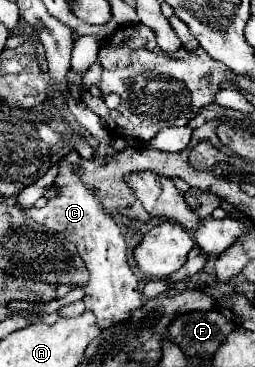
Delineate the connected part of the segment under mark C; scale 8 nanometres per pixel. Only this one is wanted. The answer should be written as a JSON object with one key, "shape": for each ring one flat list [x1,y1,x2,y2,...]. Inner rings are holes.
{"shape":[[61,157,57,165,59,165,59,173,55,177,57,195,43,209,31,207,27,215,49,229,63,233,79,249,79,255,83,257,87,271,91,275,89,283,85,285,83,303,87,311,95,313,97,325,105,329,125,321,135,309,143,305,141,291,137,289,139,279,135,277,127,261,127,245,123,239,123,231,111,219,111,215,105,213,97,193,81,181,81,177,75,173,75,165,65,161,65,157]]}

